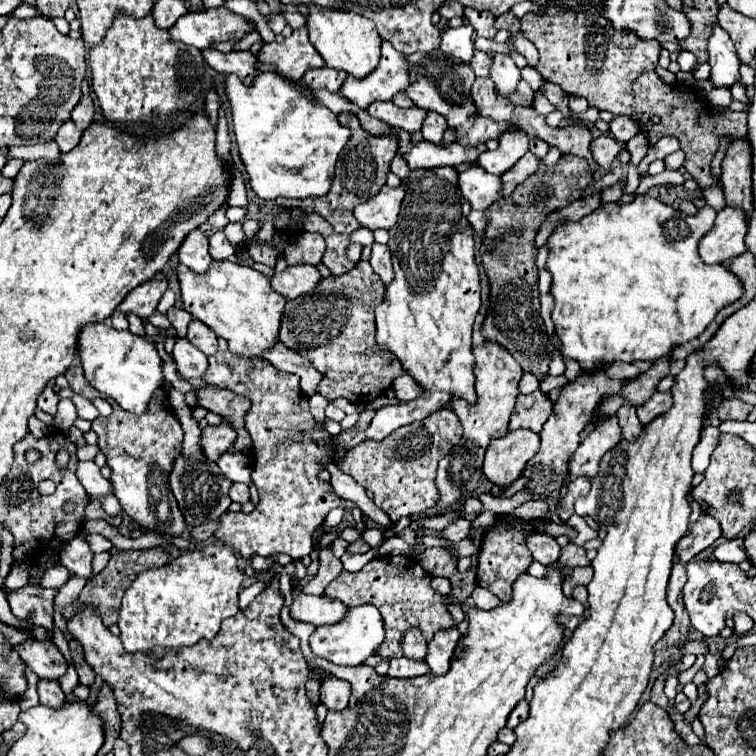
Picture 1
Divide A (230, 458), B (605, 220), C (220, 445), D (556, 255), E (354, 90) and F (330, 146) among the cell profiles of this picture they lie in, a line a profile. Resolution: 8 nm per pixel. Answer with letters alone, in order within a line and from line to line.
A
B D
C
E
F

